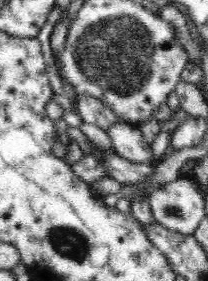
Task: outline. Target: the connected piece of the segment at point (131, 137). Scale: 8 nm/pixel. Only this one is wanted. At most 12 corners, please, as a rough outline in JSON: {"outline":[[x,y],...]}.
{"outline":[[115,122],[113,150],[131,162],[153,163],[151,144],[137,125]]}

